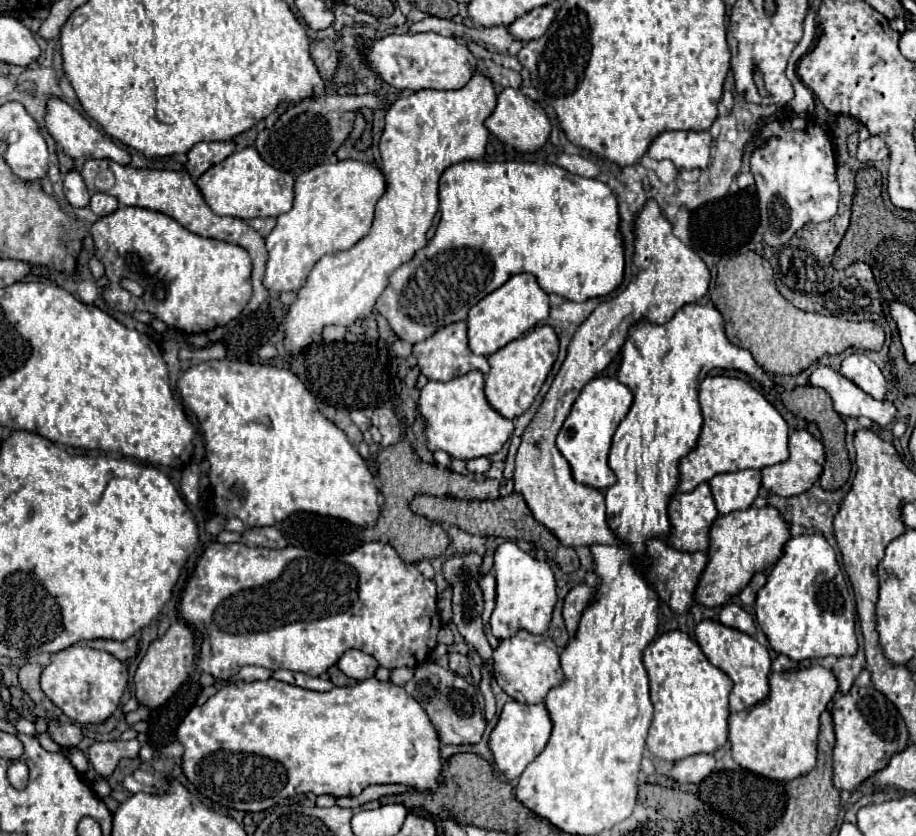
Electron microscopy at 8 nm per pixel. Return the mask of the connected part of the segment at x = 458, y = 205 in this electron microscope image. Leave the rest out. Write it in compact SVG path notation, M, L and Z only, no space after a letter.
M466 160L466 162L458 162L452 164L450 168L444 170L442 178L440 178L440 224L436 228L434 238L428 242L428 246L424 250L420 250L416 254L416 258L412 258L412 262L404 264L402 268L398 268L392 276L390 276L390 284L388 288L380 294L378 302L376 302L376 310L390 322L392 330L396 332L396 336L400 340L406 340L410 344L422 342L428 336L432 336L436 330L458 322L458 320L466 320L468 310L480 302L484 296L488 296L490 292L494 292L496 288L500 288L510 276L520 274L520 272L530 272L536 276L538 284L542 286L544 292L548 294L558 294L566 300L572 302L586 302L590 298L598 298L598 296L606 296L610 292L614 292L622 280L624 280L624 238L620 234L620 212L618 212L618 198L612 192L612 188L600 180L590 180L590 178L582 178L578 174L572 174L560 166L554 164L534 164L534 162L474 162L474 160Z

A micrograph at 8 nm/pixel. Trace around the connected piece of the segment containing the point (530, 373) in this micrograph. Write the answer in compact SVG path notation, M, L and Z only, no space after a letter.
M538 324L526 336L512 340L504 348L488 356L490 372L486 374L484 380L486 380L486 398L492 404L492 408L510 420L524 414L532 406L536 394L540 392L548 372L552 370L552 364L556 362L556 356L558 356L558 336L554 328L548 324Z

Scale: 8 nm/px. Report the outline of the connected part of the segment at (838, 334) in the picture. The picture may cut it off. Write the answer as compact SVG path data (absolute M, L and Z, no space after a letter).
M754 252L738 254L718 266L716 290L710 294L714 308L724 318L726 338L752 352L756 362L770 374L796 376L828 354L840 354L848 348L880 350L884 330L876 322L848 322L836 316L822 316L796 310L778 290L768 260Z

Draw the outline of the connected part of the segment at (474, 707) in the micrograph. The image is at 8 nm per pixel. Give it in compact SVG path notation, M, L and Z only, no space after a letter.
M426 662L426 664L416 666L414 678L404 688L426 710L426 714L430 716L430 720L438 728L438 736L444 744L458 746L458 744L480 742L480 738L486 730L484 696L474 684L468 684L462 676L438 666L436 662Z

